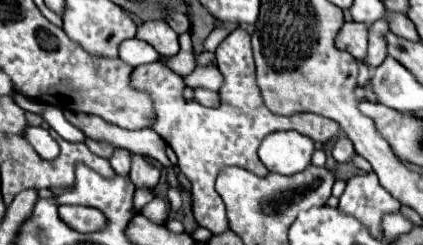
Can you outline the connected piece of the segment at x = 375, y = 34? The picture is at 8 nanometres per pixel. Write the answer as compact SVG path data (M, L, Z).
M378 20L372 28L370 28L370 38L368 38L368 54L362 60L366 66L376 68L384 62L386 58L386 40L384 40L384 32L388 32L386 28L386 20Z

